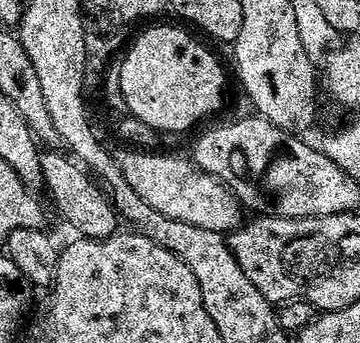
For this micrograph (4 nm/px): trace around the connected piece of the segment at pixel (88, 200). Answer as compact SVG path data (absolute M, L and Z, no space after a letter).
M44 150L40 153L40 165L44 175L43 187L52 195L56 212L73 228L73 233L86 240L101 240L118 231L118 213L112 207L105 189L71 155L63 151Z

